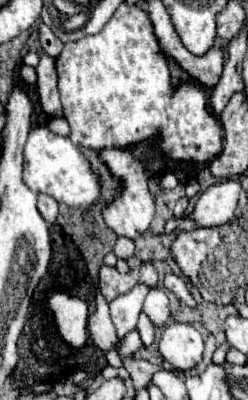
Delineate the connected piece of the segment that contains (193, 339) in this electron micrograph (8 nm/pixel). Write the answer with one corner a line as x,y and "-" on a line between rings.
173,322
163,328
159,352
175,370
183,372
201,362
203,338
191,324

